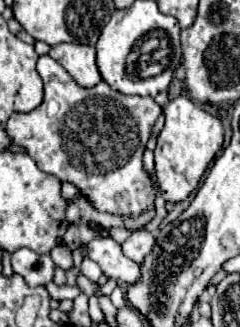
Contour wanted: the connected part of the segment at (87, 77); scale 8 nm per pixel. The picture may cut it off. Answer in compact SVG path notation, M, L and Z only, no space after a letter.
M57 44L51 48L49 56L57 60L73 76L73 80L83 88L91 88L103 80L95 62L93 46Z

